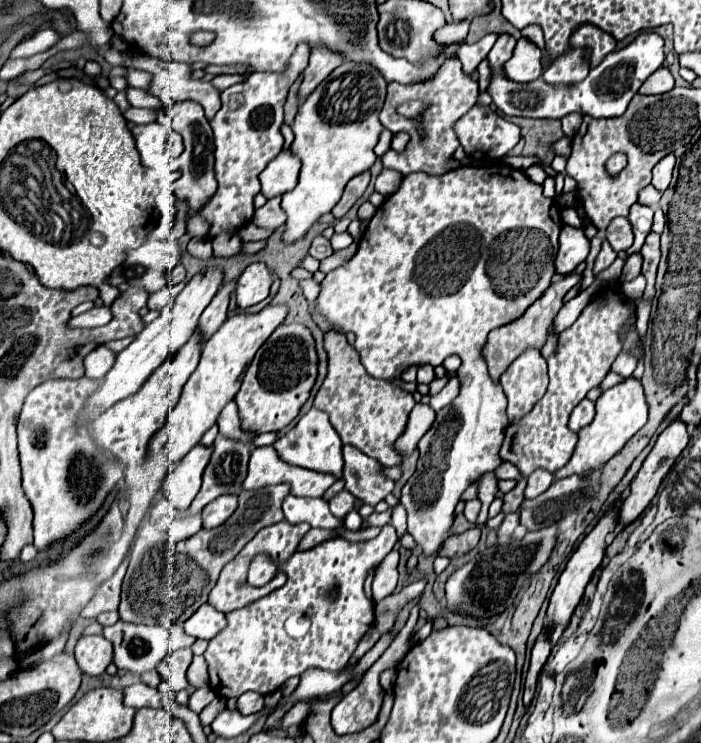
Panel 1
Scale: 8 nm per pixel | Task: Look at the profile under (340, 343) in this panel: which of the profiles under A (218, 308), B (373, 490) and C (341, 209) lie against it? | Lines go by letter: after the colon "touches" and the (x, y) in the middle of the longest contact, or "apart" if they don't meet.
A: apart
B: touches (365, 454)
C: apart

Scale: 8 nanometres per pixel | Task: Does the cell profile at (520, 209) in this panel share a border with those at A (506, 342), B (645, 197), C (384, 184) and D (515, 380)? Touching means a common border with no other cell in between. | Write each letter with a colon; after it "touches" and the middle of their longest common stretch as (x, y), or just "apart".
A: touches (502, 326)
B: apart
C: touches (396, 190)
D: touches (506, 404)

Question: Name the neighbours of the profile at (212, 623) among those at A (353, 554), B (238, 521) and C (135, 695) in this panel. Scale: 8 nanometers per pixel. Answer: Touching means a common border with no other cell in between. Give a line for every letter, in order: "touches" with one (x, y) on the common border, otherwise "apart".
A: touches (222, 628)
B: touches (194, 612)
C: apart

